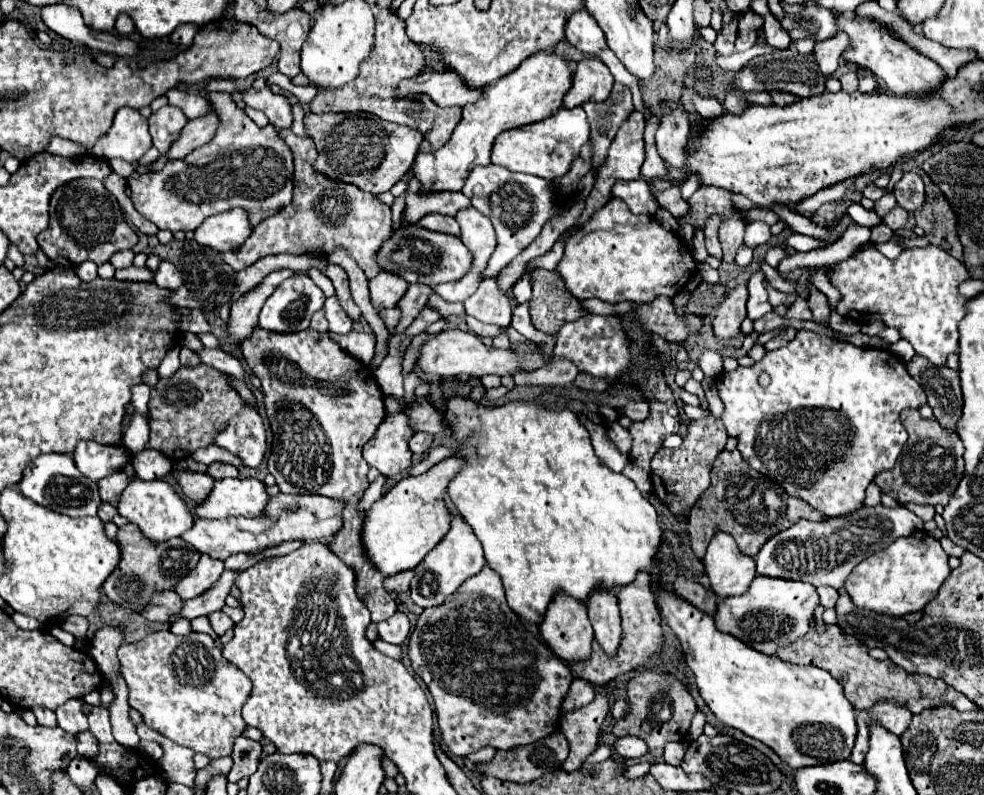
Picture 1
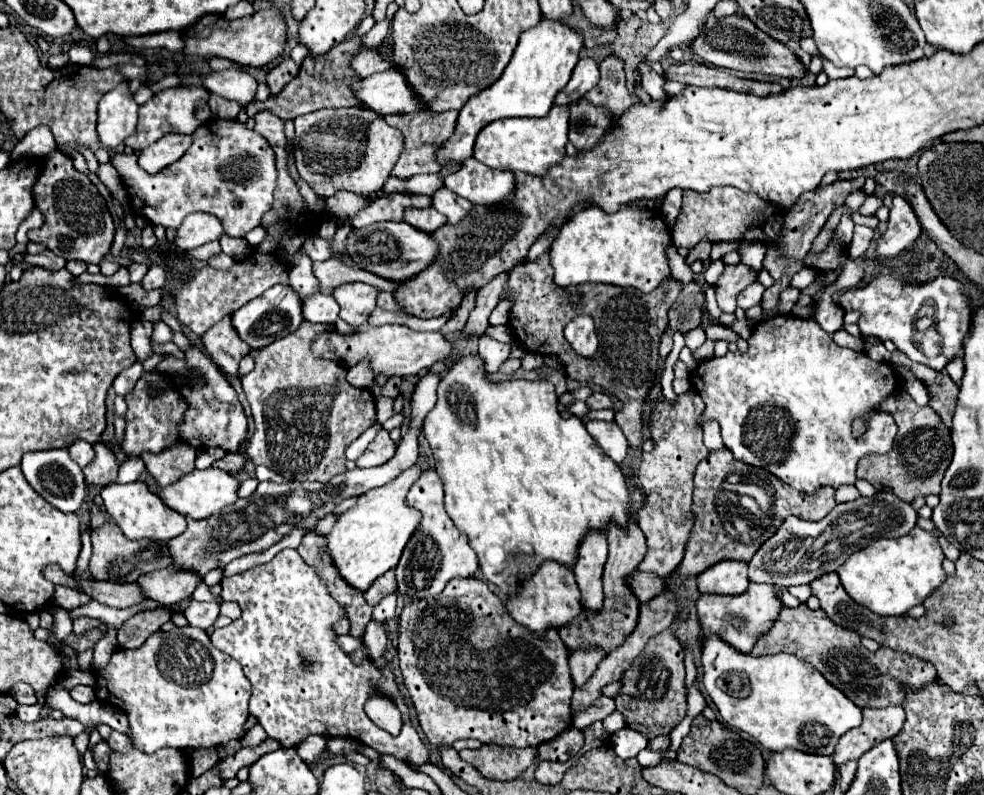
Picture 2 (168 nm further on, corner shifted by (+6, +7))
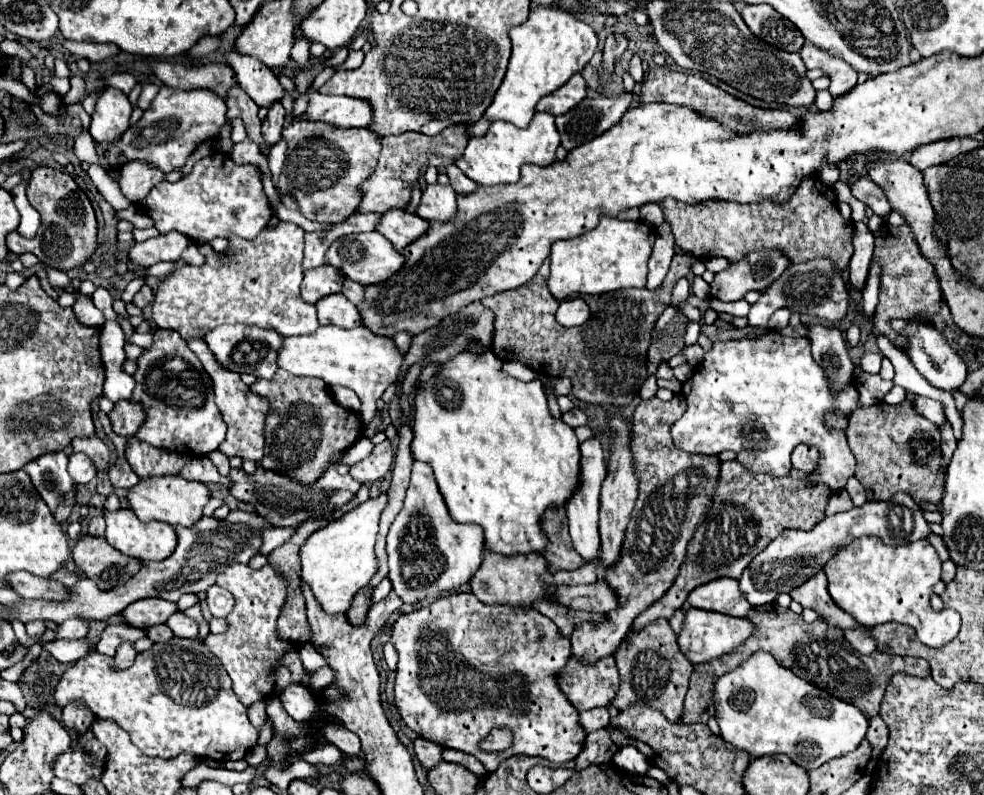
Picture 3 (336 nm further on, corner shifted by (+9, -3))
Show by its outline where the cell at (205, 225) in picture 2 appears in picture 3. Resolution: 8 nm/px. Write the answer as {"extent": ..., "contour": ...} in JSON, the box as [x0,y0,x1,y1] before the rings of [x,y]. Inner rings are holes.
{"extent":[127,232,189,268],"contour":[[[179,232],[161,234],[145,242],[135,242],[127,256],[135,268],[147,268],[157,262],[177,262],[181,252],[189,246],[189,238]]]}

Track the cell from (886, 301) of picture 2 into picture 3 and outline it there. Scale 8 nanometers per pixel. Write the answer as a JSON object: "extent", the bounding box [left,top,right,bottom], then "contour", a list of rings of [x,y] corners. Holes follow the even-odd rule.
{"extent":[895,320,967,392],"contour":[[[897,320],[895,326],[899,332],[905,332],[909,338],[909,346],[907,346],[907,356],[913,362],[913,366],[919,370],[919,374],[935,388],[945,390],[945,392],[955,392],[959,390],[959,386],[965,382],[967,378],[967,368],[965,362],[957,356],[955,350],[949,348],[943,332],[935,330],[935,326],[931,324],[921,324],[921,322],[903,322]]]}

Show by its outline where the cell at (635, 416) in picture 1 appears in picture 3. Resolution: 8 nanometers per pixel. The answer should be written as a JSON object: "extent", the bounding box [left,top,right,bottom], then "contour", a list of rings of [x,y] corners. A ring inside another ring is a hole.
{"extent":[561,408,585,428],"contour":[[[573,408],[573,410],[569,410],[569,412],[563,412],[561,418],[563,418],[565,424],[571,424],[573,428],[585,426],[585,414],[583,414],[579,408]]]}

